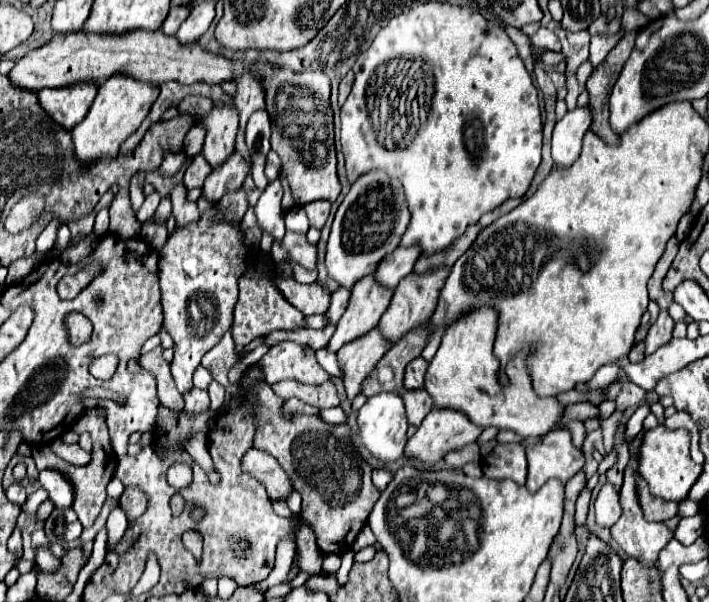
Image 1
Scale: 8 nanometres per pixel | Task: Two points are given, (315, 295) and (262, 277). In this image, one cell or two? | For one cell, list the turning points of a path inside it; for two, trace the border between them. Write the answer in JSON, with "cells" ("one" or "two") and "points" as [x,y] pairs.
{"cells":"two","points":[[276,274],[275,283],[276,286],[278,286],[279,291],[284,295],[284,298],[286,298],[288,302],[291,302],[305,316]]}

